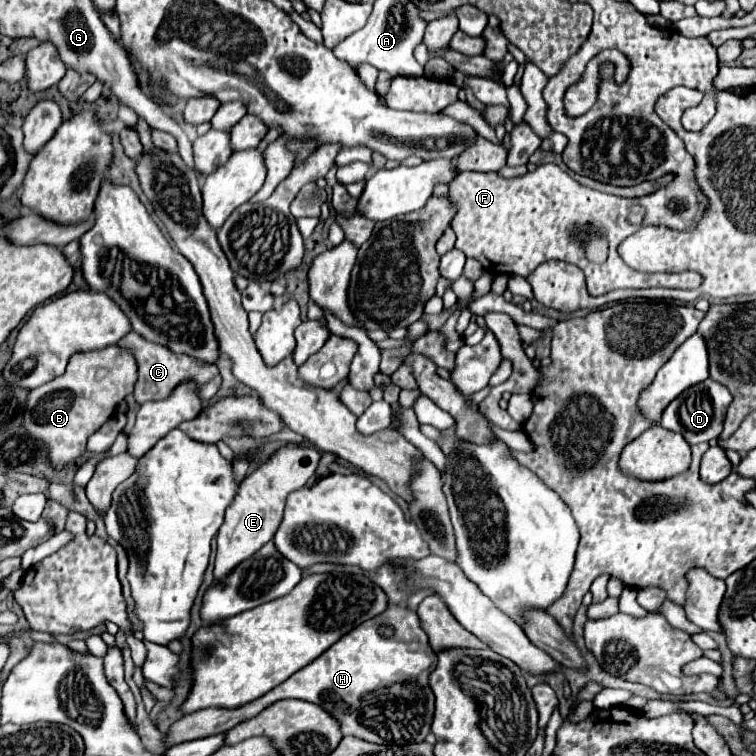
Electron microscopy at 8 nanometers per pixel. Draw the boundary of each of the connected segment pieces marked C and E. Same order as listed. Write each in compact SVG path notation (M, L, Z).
M130 332L128 336L124 336L120 340L122 348L128 348L136 360L138 360L138 380L134 386L134 400L136 404L144 404L144 402L156 402L156 400L166 400L176 386L180 386L184 380L194 382L198 388L198 396L204 404L210 402L210 398L218 392L220 388L220 372L214 364L208 364L204 360L196 360L196 358L188 358L188 356L176 356L172 352L168 352L168 348L160 348L158 344L146 342L142 336L136 336L136 332Z
M290 444L286 448L280 448L264 466L260 466L254 474L242 480L240 492L236 494L236 500L228 506L224 524L218 530L216 544L216 564L214 564L214 580L224 582L226 576L244 560L248 560L254 552L258 552L266 542L272 540L276 528L280 526L286 496L302 486L314 476L314 470L320 462L322 454L310 448L300 448L296 444Z

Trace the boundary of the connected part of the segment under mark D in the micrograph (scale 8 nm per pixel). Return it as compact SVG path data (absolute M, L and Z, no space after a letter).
M708 378L704 382L698 382L690 388L686 388L680 396L676 396L662 412L660 426L664 426L666 430L672 430L672 432L680 432L686 438L686 442L692 446L698 442L710 442L712 438L720 436L722 422L724 422L730 402L732 402L730 390L726 386L722 386L720 382Z

